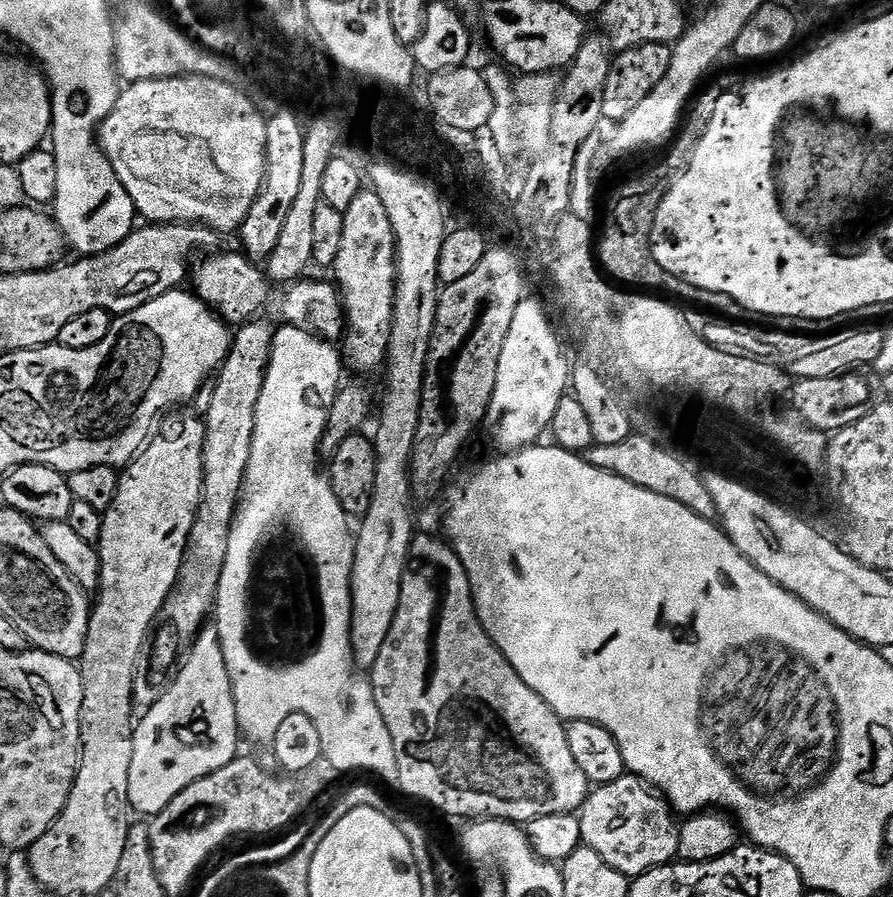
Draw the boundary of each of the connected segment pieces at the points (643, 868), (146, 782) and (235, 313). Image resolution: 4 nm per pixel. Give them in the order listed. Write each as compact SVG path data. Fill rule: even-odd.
M625 774L614 782L589 791L588 800L578 815L581 841L623 876L635 878L646 874L651 868L661 868L663 864L673 863L677 859L680 851L680 824L675 820L674 809L661 793L649 787L639 776Z
M215 626L201 628L196 635L196 641L173 676L170 687L143 715L141 720L139 717L132 734L128 802L133 813L141 812L145 818L151 818L158 815L172 799L186 791L194 782L222 770L222 766L235 760L238 755L236 743L242 740L242 733L236 717L232 683L226 670L220 635Z
M239 251L236 252L228 252L225 256L209 255L204 258L209 258L209 260L195 265L190 276L194 295L203 304L208 305L225 324L229 326L249 324L263 313L260 311L268 304L269 314L267 315L277 325L301 332L315 333L319 339L329 342L339 341L343 337L346 327L344 303L340 301L340 293L335 287L327 288L324 284L315 284L314 281L308 280L309 278L301 278L293 283L277 287L276 293L272 296L273 289L270 287L267 275L261 269L259 272L256 269L259 267L247 256Z

